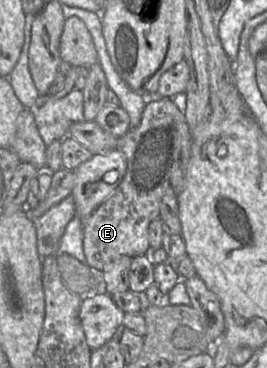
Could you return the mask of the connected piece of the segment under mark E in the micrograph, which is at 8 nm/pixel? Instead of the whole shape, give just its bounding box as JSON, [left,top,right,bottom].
[83,97,192,272]

